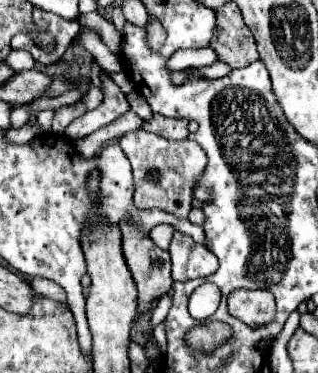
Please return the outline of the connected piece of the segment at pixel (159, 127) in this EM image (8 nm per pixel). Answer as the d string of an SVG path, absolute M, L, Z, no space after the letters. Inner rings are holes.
M152 115L142 123L142 129L148 133L156 133L164 139L186 139L188 137L188 121L186 119L166 119L162 115Z

